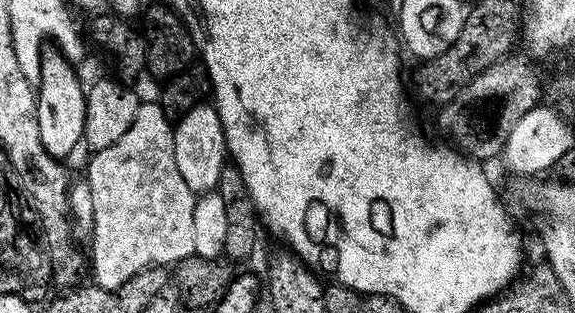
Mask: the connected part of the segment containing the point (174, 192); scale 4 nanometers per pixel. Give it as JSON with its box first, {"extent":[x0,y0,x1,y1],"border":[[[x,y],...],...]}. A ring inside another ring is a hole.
{"extent":[87,101,197,293],"border":[[[145,101],[142,102],[141,108],[135,113],[135,121],[131,121],[131,129],[127,129],[127,133],[123,133],[123,137],[119,137],[119,141],[115,141],[115,145],[107,145],[107,149],[92,152],[91,158],[93,160],[89,163],[89,176],[87,176],[87,182],[91,189],[91,205],[93,206],[93,226],[91,228],[91,236],[93,235],[92,282],[104,291],[116,293],[128,279],[135,277],[135,273],[139,273],[148,267],[176,265],[182,259],[186,259],[188,255],[193,254],[195,249],[195,205],[197,199],[194,191],[187,185],[187,181],[183,181],[183,173],[179,173],[179,165],[175,165],[173,129],[174,124],[169,116],[165,114],[164,109],[161,108],[160,102],[148,103],[148,101]]]}

